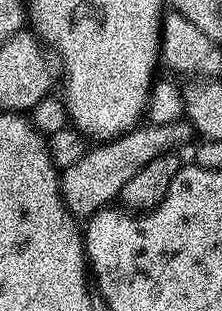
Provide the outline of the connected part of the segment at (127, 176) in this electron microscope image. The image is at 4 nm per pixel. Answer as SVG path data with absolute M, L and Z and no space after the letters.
M179 120L168 124L153 124L151 122L137 125L115 139L105 141L87 149L84 156L66 167L60 175L60 197L63 204L77 218L87 218L113 203L120 195L122 187L134 178L154 158L162 153L179 149L188 143L194 129L189 121Z

